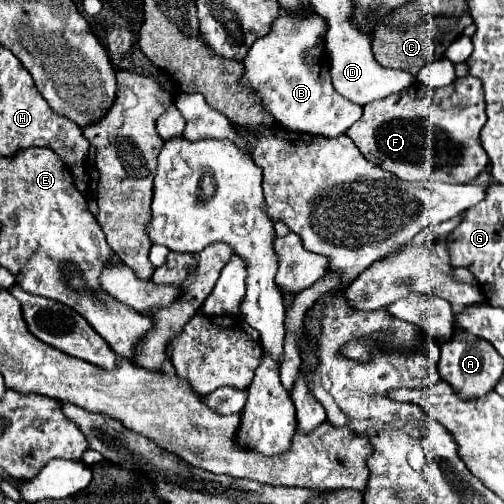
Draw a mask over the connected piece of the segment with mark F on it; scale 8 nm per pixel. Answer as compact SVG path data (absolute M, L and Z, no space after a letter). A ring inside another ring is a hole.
M464 76L456 78L450 86L438 90L416 82L410 88L404 88L402 92L366 104L362 118L346 130L346 136L358 146L366 160L396 174L400 180L440 180L448 184L466 184L474 180L488 164L488 156L480 144L480 128L484 122L486 114L482 100L482 82L474 76Z

